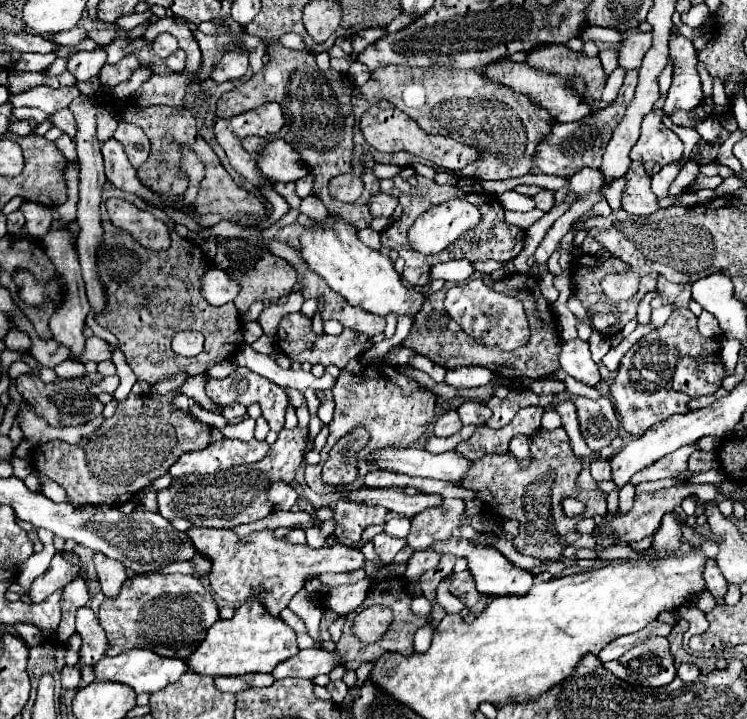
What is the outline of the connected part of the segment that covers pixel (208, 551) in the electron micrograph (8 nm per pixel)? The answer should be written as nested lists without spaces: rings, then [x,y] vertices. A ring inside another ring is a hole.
[[[193,527],[187,531],[193,545],[199,553],[211,559],[211,589],[225,601],[245,601],[249,597],[255,597],[251,587],[263,585],[269,595],[265,599],[259,599],[269,613],[279,615],[287,605],[289,599],[303,587],[305,577],[309,575],[321,575],[321,573],[341,573],[341,571],[353,571],[353,569],[365,569],[365,557],[361,549],[345,547],[345,545],[333,545],[333,547],[321,547],[311,549],[309,545],[291,545],[283,539],[275,539],[273,531],[255,531],[247,537],[237,537],[229,529],[205,529],[205,527]]]

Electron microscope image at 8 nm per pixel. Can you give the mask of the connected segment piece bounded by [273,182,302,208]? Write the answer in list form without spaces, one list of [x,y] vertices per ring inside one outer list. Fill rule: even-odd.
[[[277,182],[273,185],[274,190],[281,195],[287,203],[289,203],[290,207],[298,208],[301,204],[302,199],[297,195],[295,189],[295,183],[281,183]]]

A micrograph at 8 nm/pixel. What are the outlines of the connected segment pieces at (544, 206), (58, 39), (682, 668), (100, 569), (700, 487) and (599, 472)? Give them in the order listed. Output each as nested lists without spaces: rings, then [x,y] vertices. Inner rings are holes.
[[[539,191],[535,197],[533,197],[533,201],[535,201],[535,207],[537,209],[541,209],[541,211],[549,211],[553,205],[555,205],[555,197],[553,197],[553,191]]]
[[[79,25],[73,27],[73,29],[69,29],[69,31],[61,31],[61,33],[57,33],[53,37],[55,43],[65,45],[65,47],[75,47],[75,45],[79,45],[85,39],[87,39],[87,31],[83,27],[79,27]]]
[[[683,663],[683,665],[679,665],[679,669],[677,669],[677,677],[679,677],[681,681],[685,681],[685,683],[691,683],[691,681],[695,681],[695,679],[699,677],[699,669],[697,669],[693,663]]]
[[[95,553],[95,569],[101,583],[101,589],[105,597],[117,597],[119,589],[123,587],[127,579],[127,569],[121,561],[113,561],[109,557],[103,557],[103,553]]]
[[[696,484],[692,485],[692,492],[698,496],[701,502],[715,500],[716,492],[719,487],[719,484]]]
[[[595,459],[591,463],[591,475],[595,481],[611,481],[611,467],[607,459]]]

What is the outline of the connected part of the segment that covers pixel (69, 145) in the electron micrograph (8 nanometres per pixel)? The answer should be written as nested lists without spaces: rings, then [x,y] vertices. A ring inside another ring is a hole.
[[[61,135],[55,145],[61,149],[61,153],[67,157],[67,161],[75,161],[77,155],[75,155],[75,139],[73,137],[67,137],[67,135]]]

